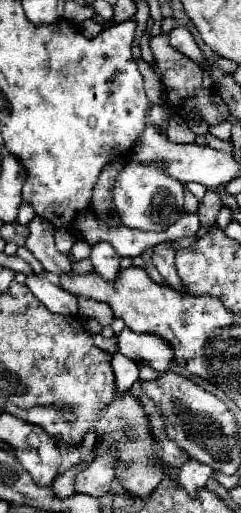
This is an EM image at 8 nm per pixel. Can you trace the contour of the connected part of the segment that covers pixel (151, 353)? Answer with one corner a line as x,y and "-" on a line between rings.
128,327
118,335
120,353
132,361
140,361
158,373
170,369
172,363
172,349
156,335
138,335
132,333

